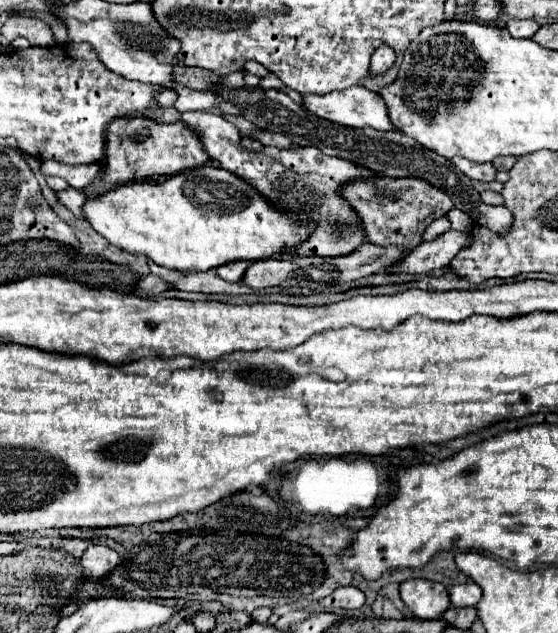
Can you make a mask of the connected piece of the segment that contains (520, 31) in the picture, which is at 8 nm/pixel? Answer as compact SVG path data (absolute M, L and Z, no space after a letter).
M518 20L518 22L510 22L510 26L506 26L506 30L514 36L514 38L532 38L538 32L540 24L534 20Z

